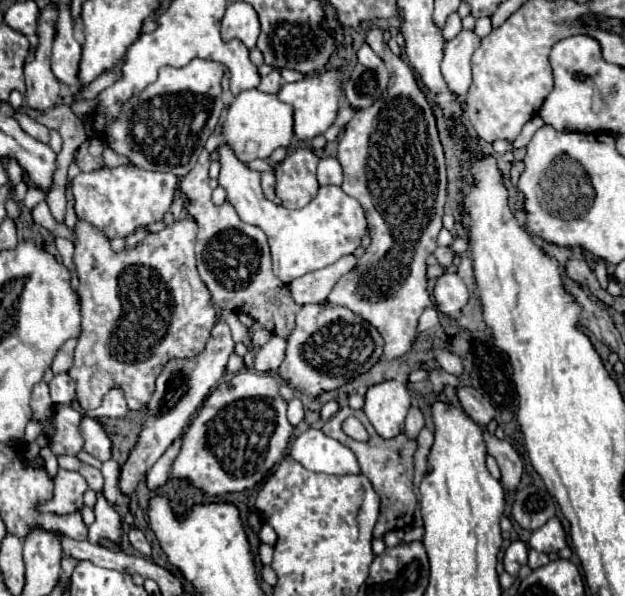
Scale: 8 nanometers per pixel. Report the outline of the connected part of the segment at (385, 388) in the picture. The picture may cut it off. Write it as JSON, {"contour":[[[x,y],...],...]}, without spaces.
{"contour":[[[385,380],[371,386],[365,394],[365,416],[383,438],[393,438],[405,428],[409,410],[409,388],[397,380]]]}

